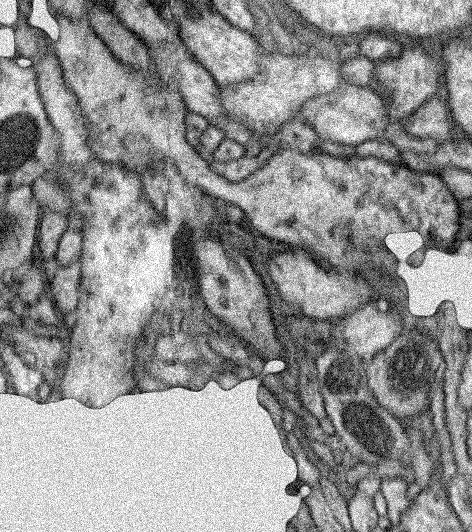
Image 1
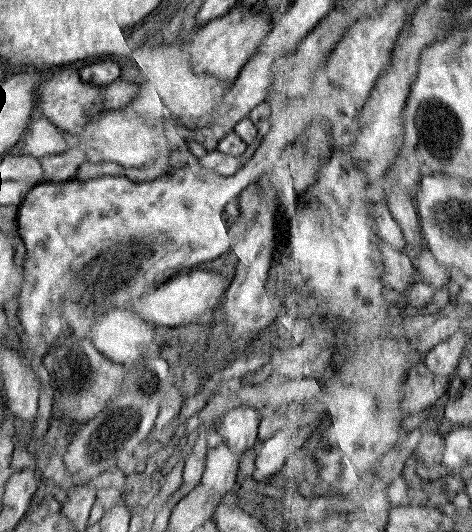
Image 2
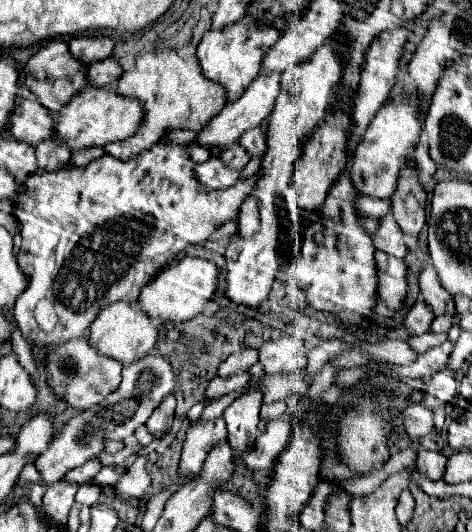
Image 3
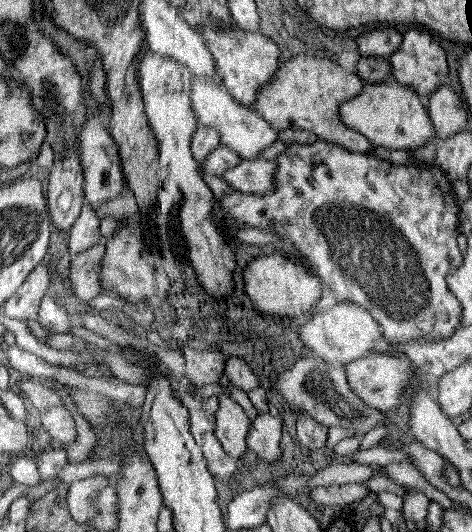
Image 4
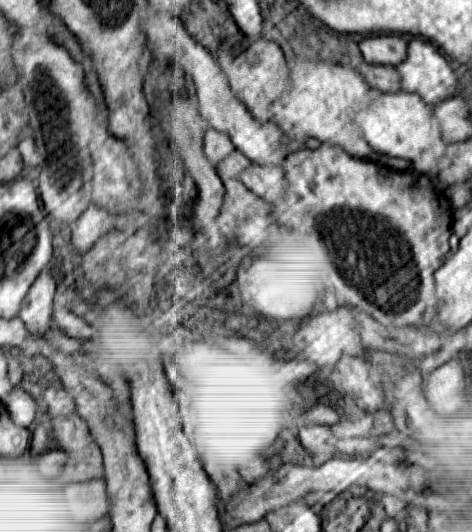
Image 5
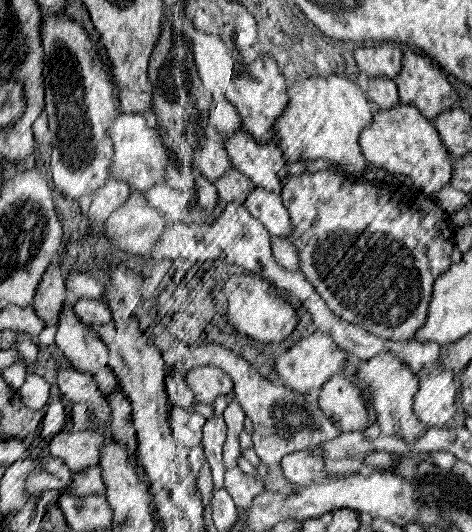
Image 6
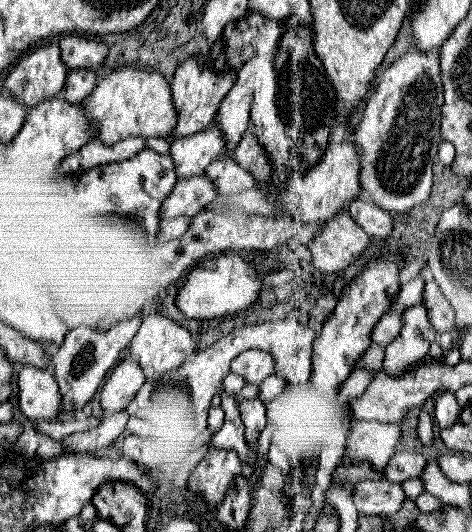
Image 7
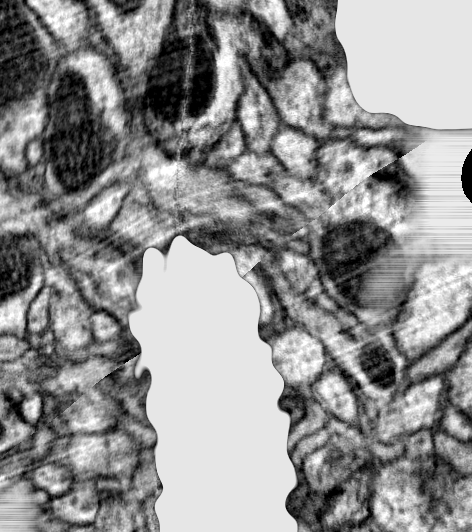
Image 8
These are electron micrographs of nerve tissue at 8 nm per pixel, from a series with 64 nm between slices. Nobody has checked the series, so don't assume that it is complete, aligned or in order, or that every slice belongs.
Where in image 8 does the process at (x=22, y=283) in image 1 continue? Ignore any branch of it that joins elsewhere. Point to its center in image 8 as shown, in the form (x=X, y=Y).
(x=36, y=312)

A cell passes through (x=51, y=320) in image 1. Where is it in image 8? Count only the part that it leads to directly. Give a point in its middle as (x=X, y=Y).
(x=104, y=329)

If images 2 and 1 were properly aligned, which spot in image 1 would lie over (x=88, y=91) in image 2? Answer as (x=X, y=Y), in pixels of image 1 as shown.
(x=393, y=67)

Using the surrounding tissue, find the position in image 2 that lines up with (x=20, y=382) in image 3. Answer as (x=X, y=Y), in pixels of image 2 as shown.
(x=33, y=389)

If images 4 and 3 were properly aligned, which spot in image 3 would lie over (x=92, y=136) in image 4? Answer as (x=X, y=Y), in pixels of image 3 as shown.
(x=380, y=134)

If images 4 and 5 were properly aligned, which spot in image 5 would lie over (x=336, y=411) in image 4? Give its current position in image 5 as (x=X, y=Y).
(x=337, y=409)

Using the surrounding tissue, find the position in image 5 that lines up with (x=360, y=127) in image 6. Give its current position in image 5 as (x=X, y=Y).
(x=365, y=112)

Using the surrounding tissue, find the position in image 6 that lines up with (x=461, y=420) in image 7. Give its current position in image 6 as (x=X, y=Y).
(x=21, y=403)

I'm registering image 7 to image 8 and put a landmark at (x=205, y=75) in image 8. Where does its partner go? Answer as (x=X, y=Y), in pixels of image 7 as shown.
(x=280, y=88)

